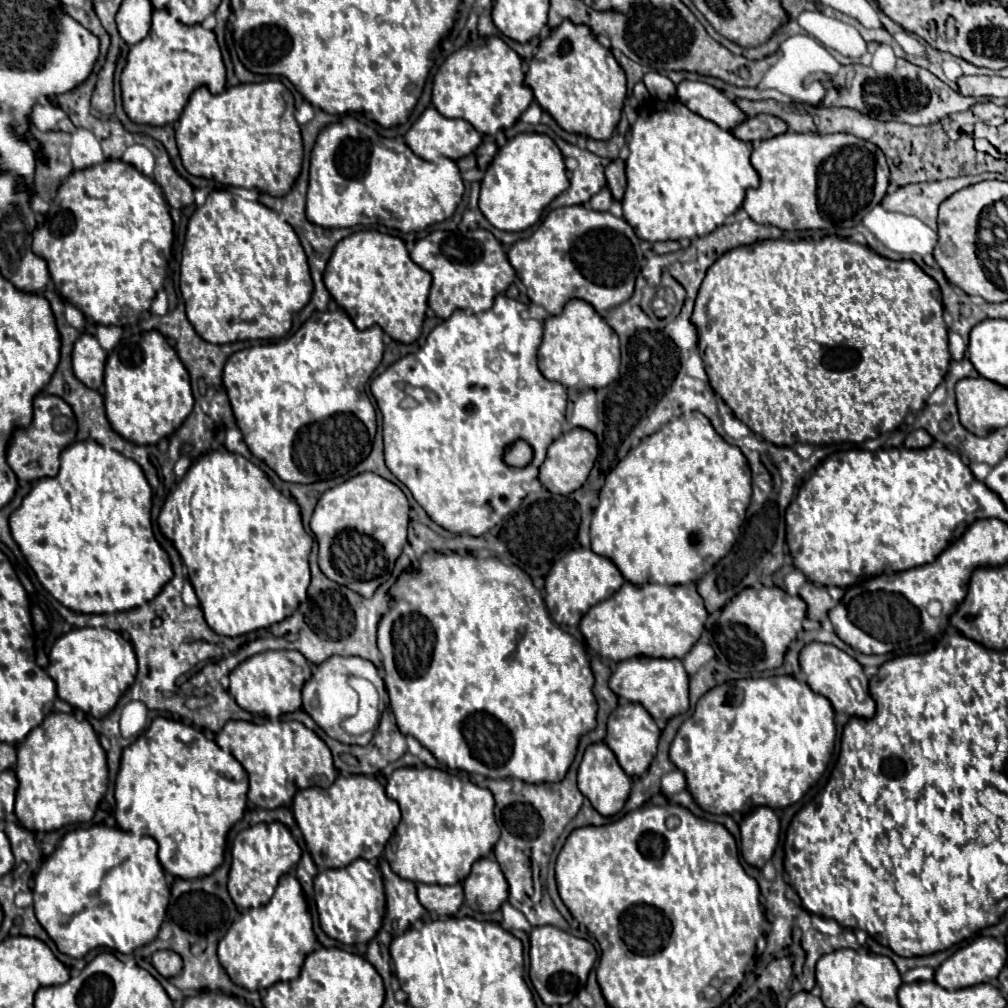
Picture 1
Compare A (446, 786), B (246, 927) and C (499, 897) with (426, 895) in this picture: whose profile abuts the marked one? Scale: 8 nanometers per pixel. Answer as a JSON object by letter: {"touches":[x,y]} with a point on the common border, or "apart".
{"A":{"touches":[438,883]},"B":"apart","C":{"touches":[463,892]}}

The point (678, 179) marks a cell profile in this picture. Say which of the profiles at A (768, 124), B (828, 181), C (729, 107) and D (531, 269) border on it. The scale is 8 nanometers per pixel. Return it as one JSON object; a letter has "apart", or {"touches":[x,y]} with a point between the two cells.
{"A":{"touches":[739,138]},"B":{"touches":[755,171]},"C":{"touches":[700,115]},"D":{"touches":[633,229]}}

